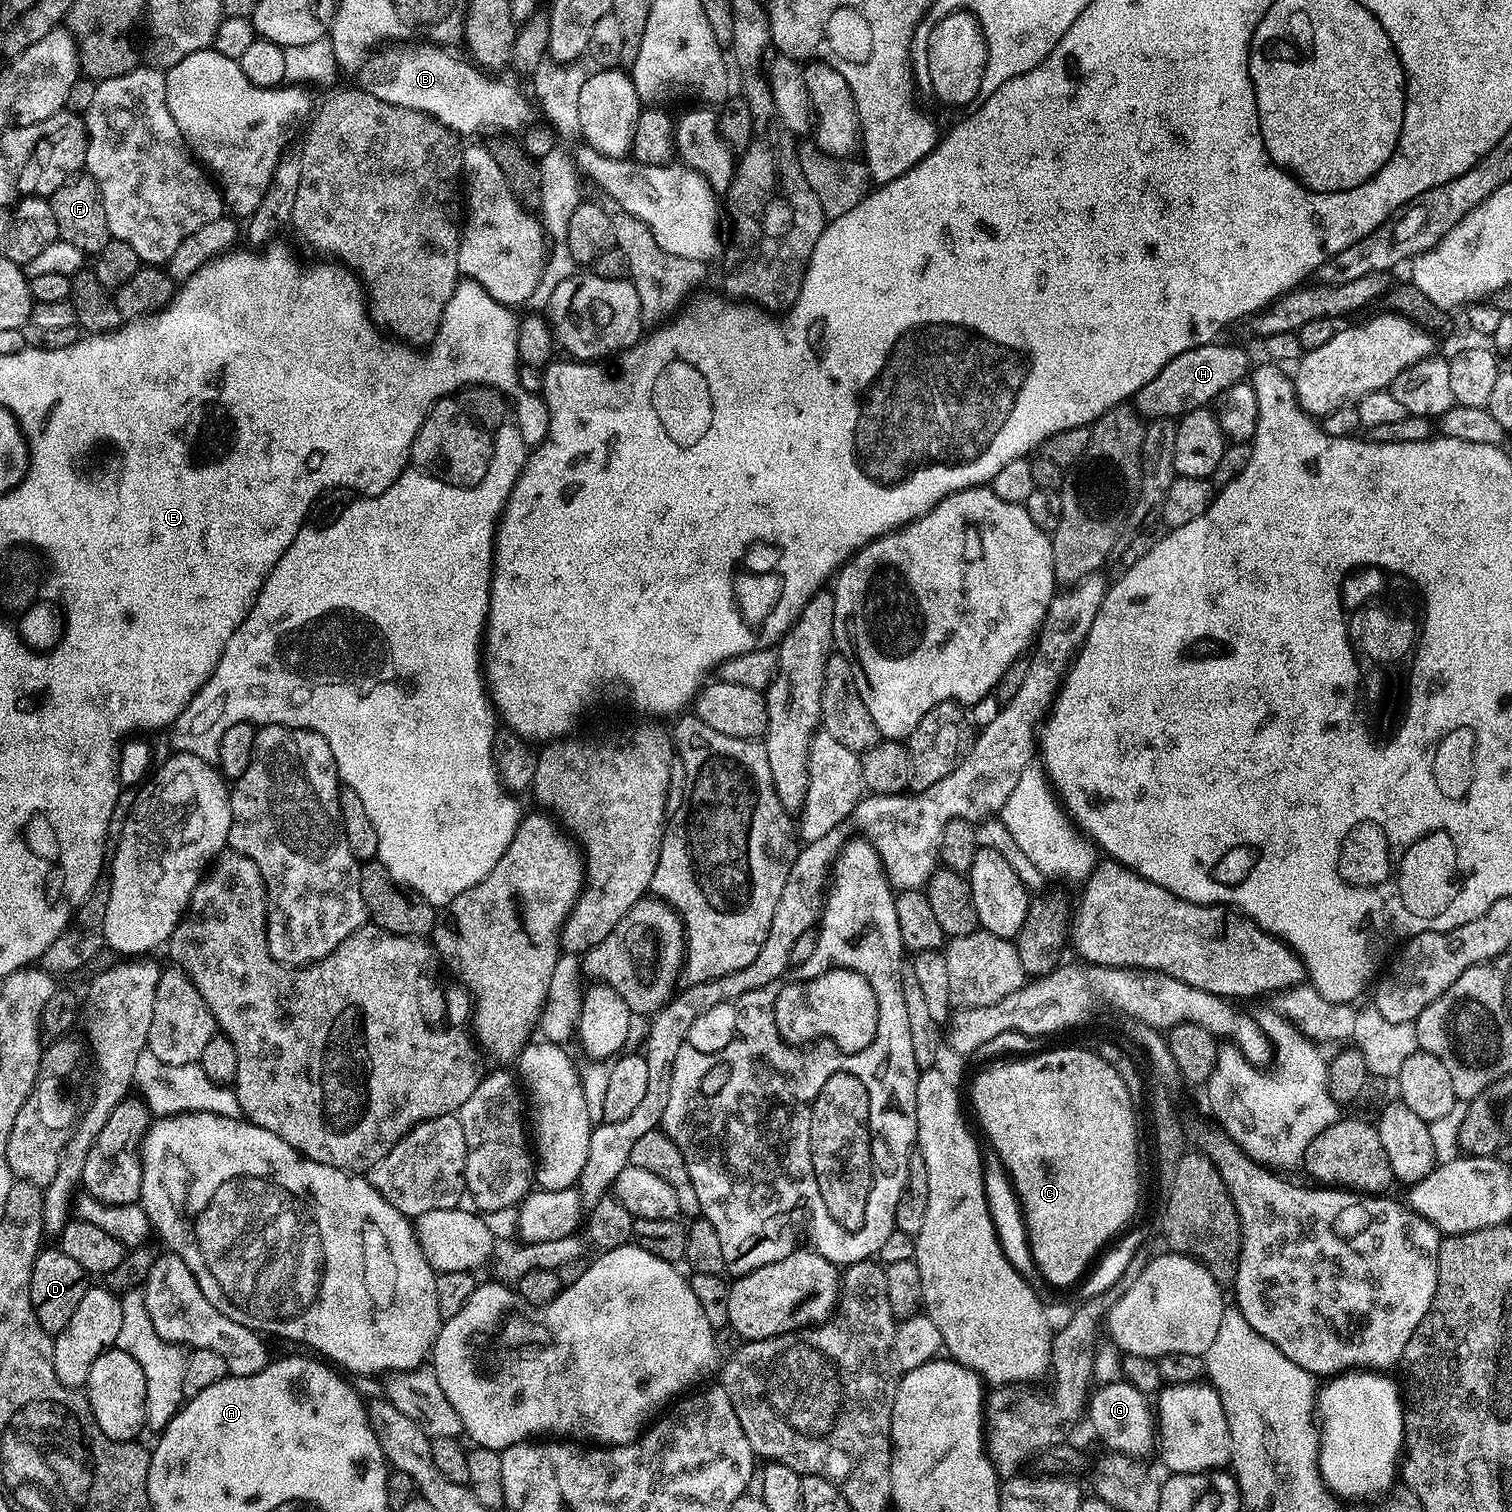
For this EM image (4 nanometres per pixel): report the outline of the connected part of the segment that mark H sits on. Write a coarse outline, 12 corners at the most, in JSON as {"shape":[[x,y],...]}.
{"shape":[[1248,352],[1178,354],[1134,397],[1144,418],[1211,405],[1249,375]]}

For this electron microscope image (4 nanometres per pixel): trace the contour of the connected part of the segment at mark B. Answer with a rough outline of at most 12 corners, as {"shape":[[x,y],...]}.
{"shape":[[441,47],[392,52],[367,91],[456,133],[523,133],[533,101]]}

